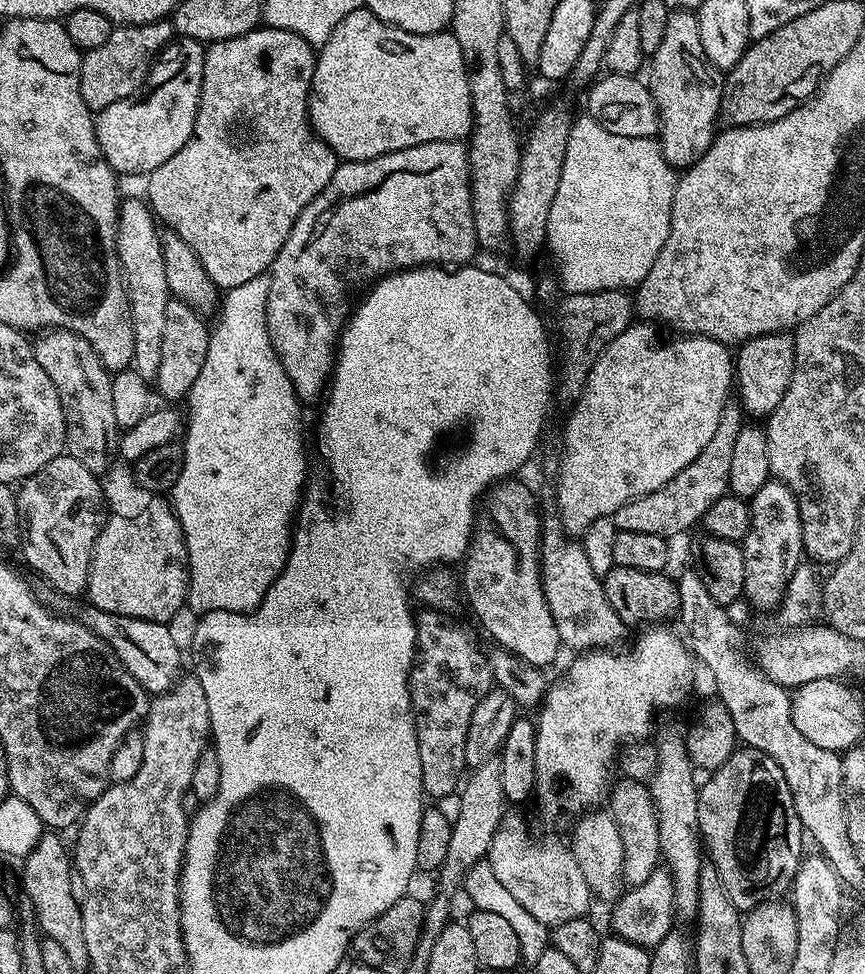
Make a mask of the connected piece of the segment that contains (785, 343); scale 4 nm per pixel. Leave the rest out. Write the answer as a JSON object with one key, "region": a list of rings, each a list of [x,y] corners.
{"region":[[[771,332],[743,341],[738,351],[734,356],[734,376],[738,381],[738,390],[740,386],[739,407],[747,415],[749,412],[752,416],[767,418],[772,415],[778,402],[782,402],[782,394],[786,394],[790,378],[794,374],[796,345],[793,337],[788,332]]]}

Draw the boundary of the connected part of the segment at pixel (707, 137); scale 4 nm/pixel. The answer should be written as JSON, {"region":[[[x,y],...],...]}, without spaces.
{"region":[[[676,10],[669,15],[666,34],[662,34],[658,50],[650,54],[647,72],[646,83],[656,99],[656,113],[660,116],[658,143],[662,154],[673,170],[687,170],[716,139],[716,119],[721,119],[724,103],[721,77],[716,77],[717,69],[705,59],[700,27],[691,11]]]}

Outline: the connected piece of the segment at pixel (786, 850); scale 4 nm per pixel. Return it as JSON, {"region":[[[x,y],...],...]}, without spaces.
{"region":[[[740,746],[726,763],[709,776],[712,777],[705,784],[703,781],[698,788],[698,830],[706,841],[707,849],[709,846],[712,850],[710,862],[718,870],[718,878],[722,878],[722,886],[737,908],[750,910],[759,903],[760,896],[754,893],[759,888],[764,888],[783,876],[795,877],[805,851],[806,833],[800,826],[798,810],[794,810],[794,798],[790,794],[790,786],[786,786],[784,771],[778,762],[774,762],[774,758],[753,748]]]}

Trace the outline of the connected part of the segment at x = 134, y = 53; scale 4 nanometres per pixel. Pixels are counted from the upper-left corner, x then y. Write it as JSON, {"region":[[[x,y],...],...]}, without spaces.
{"region":[[[167,19],[155,24],[126,24],[113,27],[110,38],[102,46],[83,53],[81,62],[81,94],[86,106],[99,110],[119,100],[135,97],[144,87],[148,69],[152,67],[160,51],[173,39],[174,29]]]}

